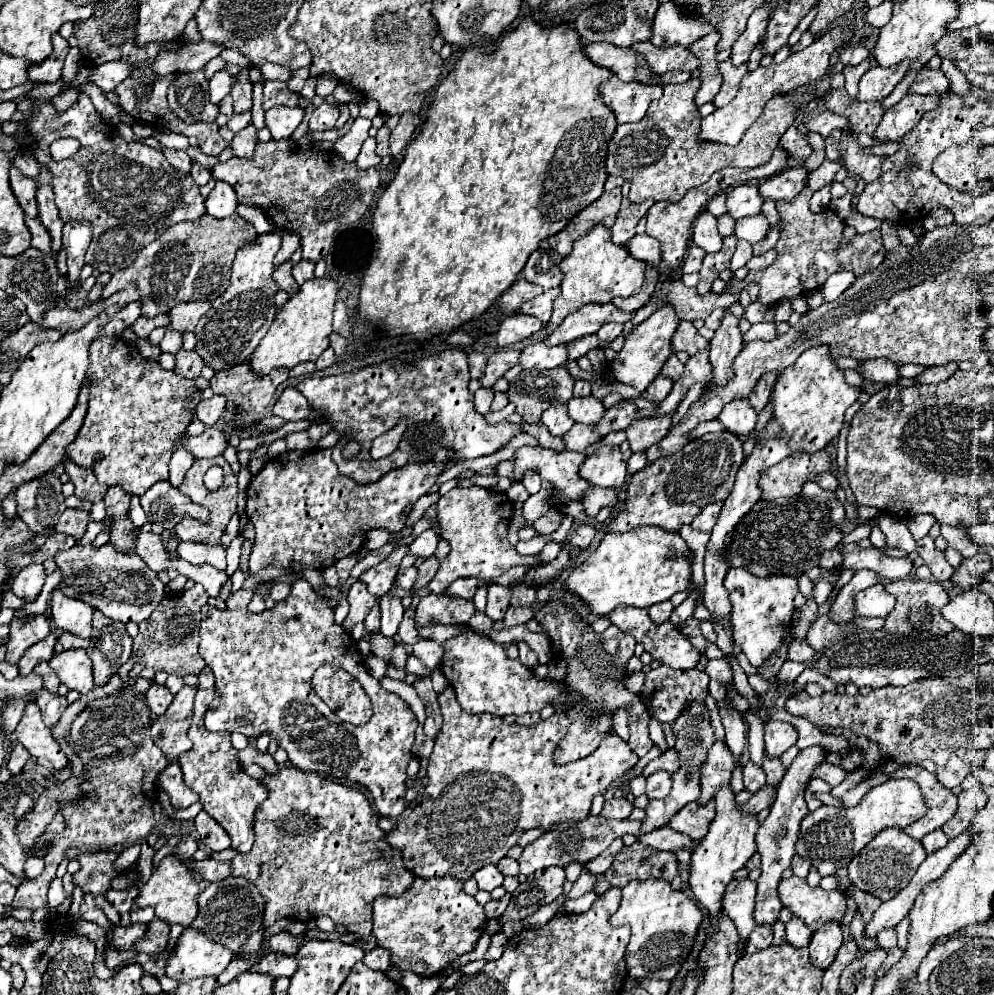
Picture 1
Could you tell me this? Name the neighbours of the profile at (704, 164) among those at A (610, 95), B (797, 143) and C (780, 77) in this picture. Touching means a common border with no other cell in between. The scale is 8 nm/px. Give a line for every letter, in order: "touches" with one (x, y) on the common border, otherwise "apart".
A: touches (646, 112)
B: touches (783, 134)
C: touches (744, 132)

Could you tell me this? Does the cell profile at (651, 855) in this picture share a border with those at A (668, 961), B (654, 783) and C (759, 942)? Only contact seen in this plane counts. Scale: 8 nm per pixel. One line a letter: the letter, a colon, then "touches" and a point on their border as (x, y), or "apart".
A: touches (645, 880)
B: apart
C: apart

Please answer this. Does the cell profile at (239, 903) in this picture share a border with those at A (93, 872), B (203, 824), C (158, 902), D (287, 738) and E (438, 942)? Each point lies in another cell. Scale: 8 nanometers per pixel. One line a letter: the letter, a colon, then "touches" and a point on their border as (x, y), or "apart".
A: apart
B: apart
C: touches (198, 909)
D: apart
E: apart

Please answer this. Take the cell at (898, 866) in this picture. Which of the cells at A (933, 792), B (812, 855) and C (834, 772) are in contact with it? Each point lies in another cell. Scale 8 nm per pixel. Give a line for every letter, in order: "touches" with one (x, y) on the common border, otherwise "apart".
A: touches (911, 836)
B: touches (873, 839)
C: apart

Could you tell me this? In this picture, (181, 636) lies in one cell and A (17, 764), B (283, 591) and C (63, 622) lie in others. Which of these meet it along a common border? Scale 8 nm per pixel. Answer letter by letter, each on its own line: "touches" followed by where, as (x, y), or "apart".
A: apart
B: apart
C: apart

